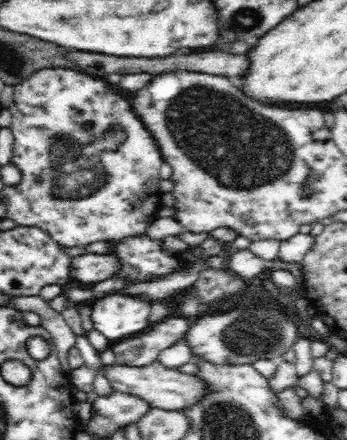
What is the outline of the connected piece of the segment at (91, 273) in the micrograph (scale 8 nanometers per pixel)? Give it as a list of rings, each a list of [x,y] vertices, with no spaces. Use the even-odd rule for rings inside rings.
[[[86,253],[75,256],[72,263],[72,279],[93,286],[94,283],[111,279],[122,268],[122,261],[112,254]]]

